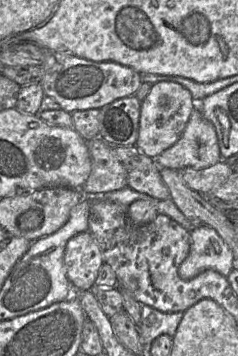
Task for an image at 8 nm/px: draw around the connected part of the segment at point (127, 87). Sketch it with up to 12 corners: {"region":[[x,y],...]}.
{"region":[[48,53],[38,84],[70,114],[132,96],[139,73]]}

